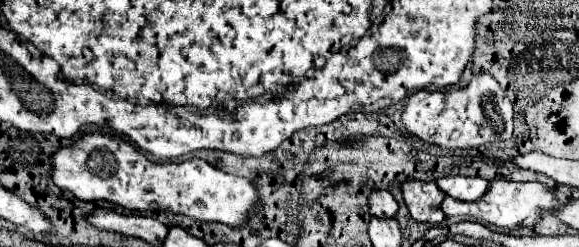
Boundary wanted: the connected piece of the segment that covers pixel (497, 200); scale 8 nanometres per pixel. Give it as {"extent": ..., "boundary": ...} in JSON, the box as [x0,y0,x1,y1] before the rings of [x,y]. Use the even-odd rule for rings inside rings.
{"extent":[441,180,561,230],"boundary":[[[493,180],[491,188],[475,202],[461,202],[461,200],[447,196],[441,204],[441,208],[447,216],[467,216],[471,220],[487,222],[487,224],[493,224],[497,228],[507,228],[507,230],[515,230],[521,226],[531,228],[531,226],[535,226],[535,222],[541,218],[543,212],[553,212],[559,206],[561,206],[561,202],[557,200],[555,192],[551,188],[547,188],[547,184],[511,182],[511,180]]]}

